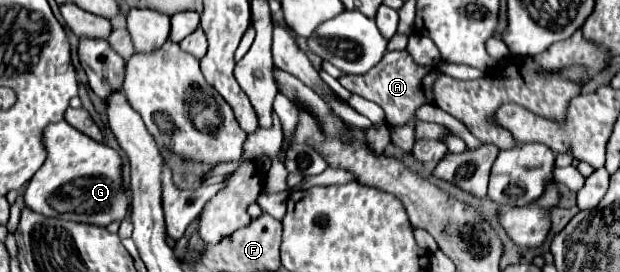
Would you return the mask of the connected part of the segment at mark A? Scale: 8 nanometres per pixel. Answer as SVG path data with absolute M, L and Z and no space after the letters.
M405 50L399 52L387 52L383 56L383 60L369 72L363 76L343 76L339 82L355 92L361 94L367 100L373 100L375 104L379 104L385 114L387 114L387 124L389 126L403 126L407 120L411 120L415 116L415 110L421 104L431 104L433 102L433 84L439 76L439 70L435 68L419 68L411 56Z

